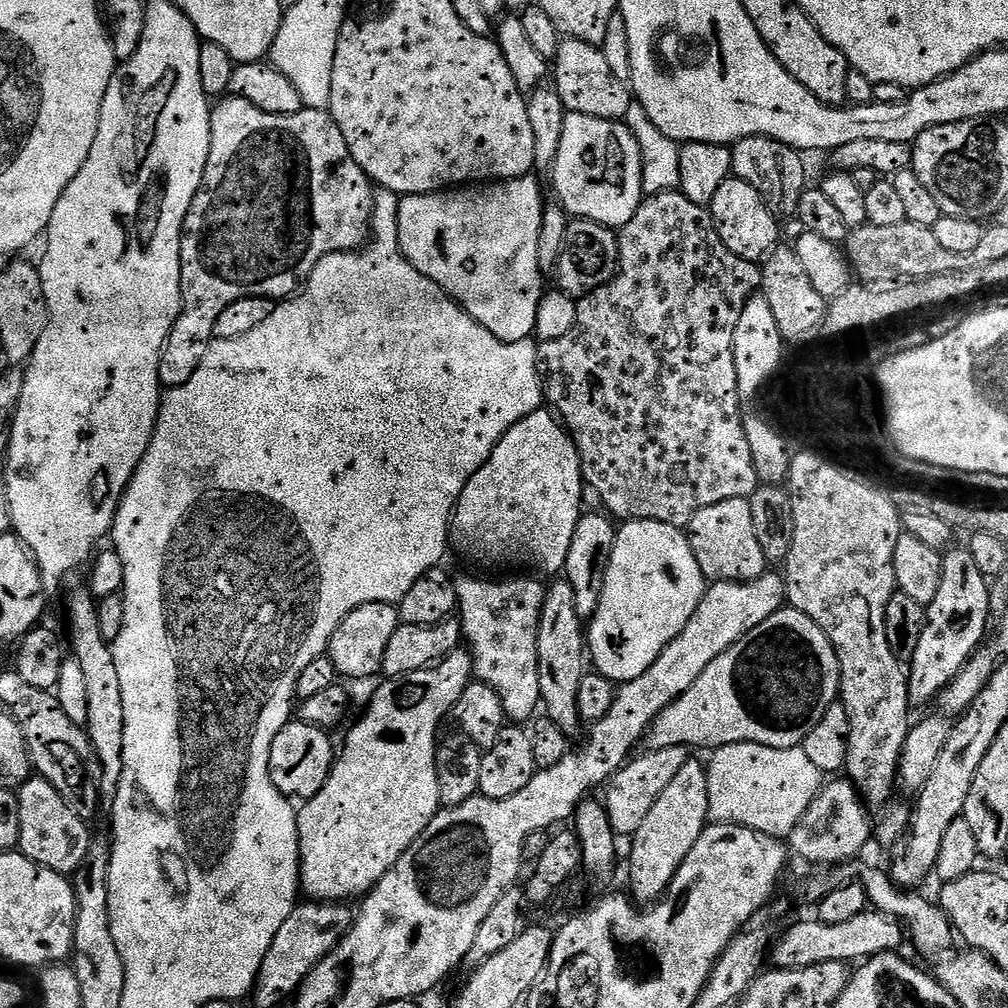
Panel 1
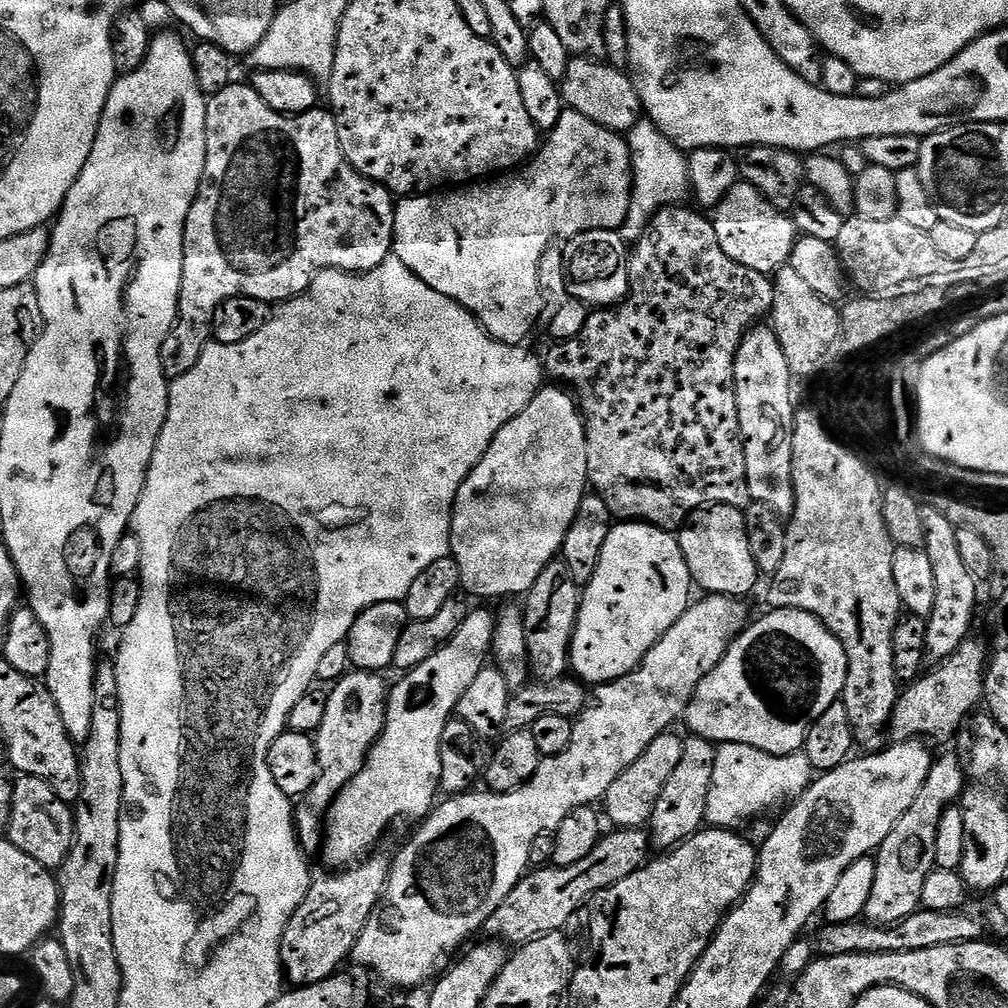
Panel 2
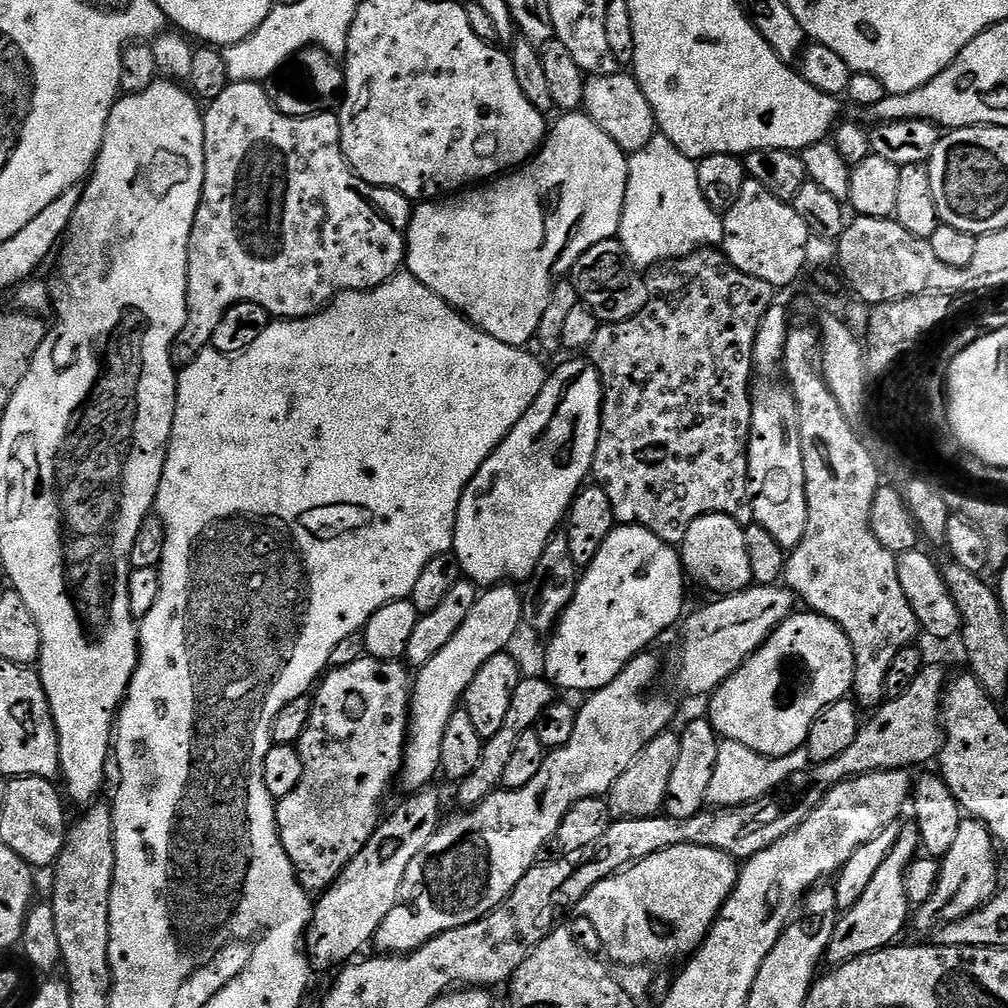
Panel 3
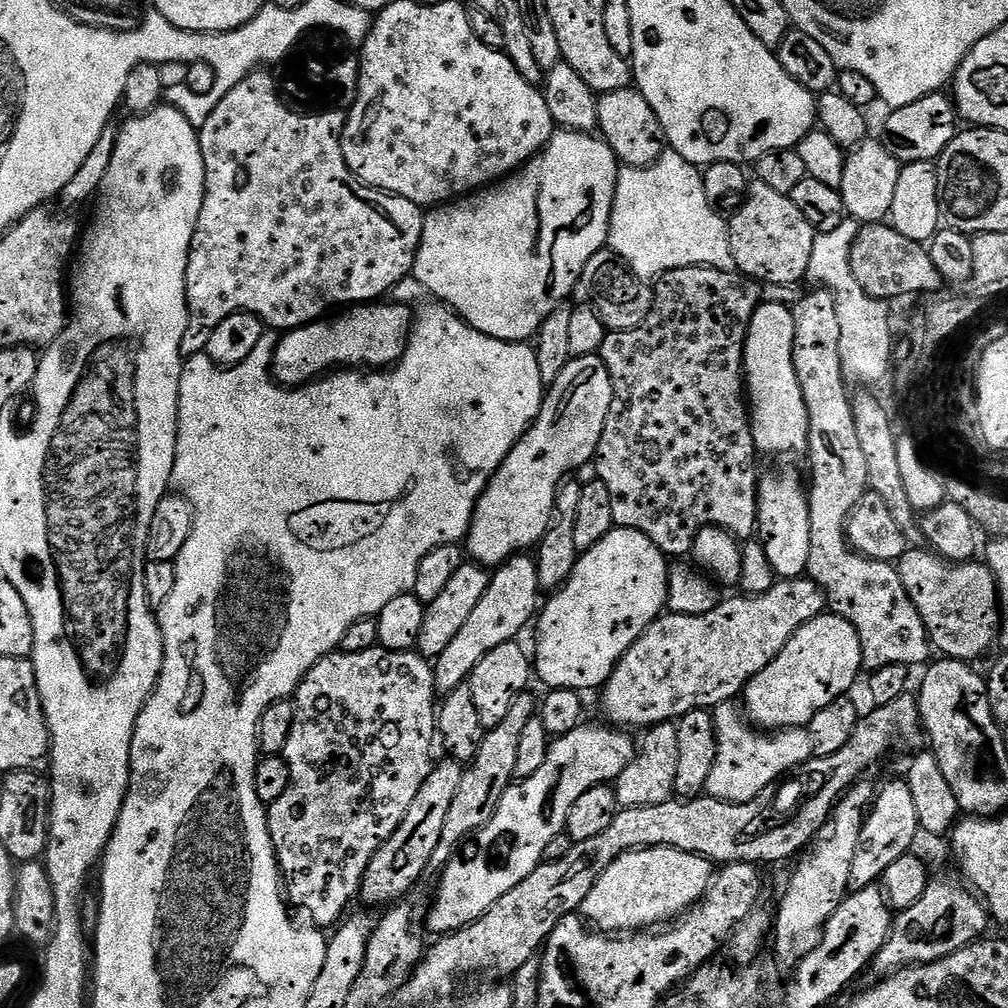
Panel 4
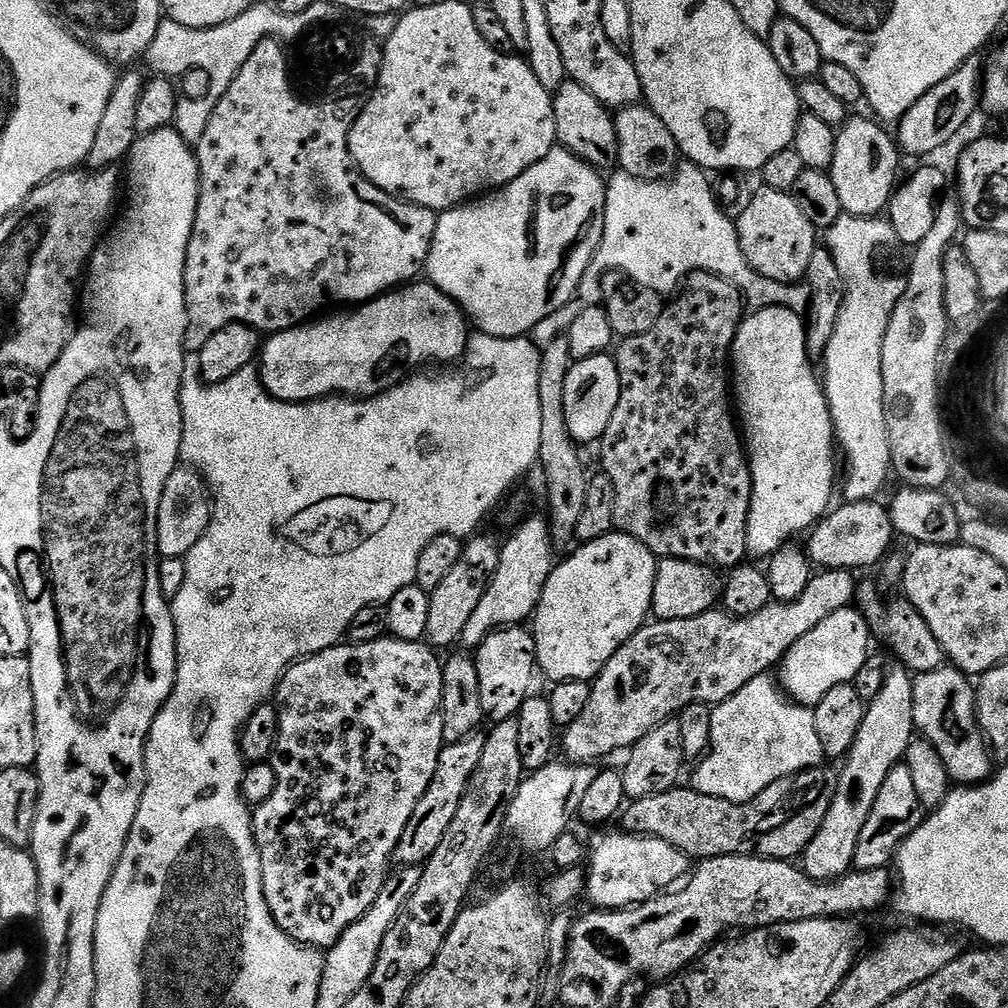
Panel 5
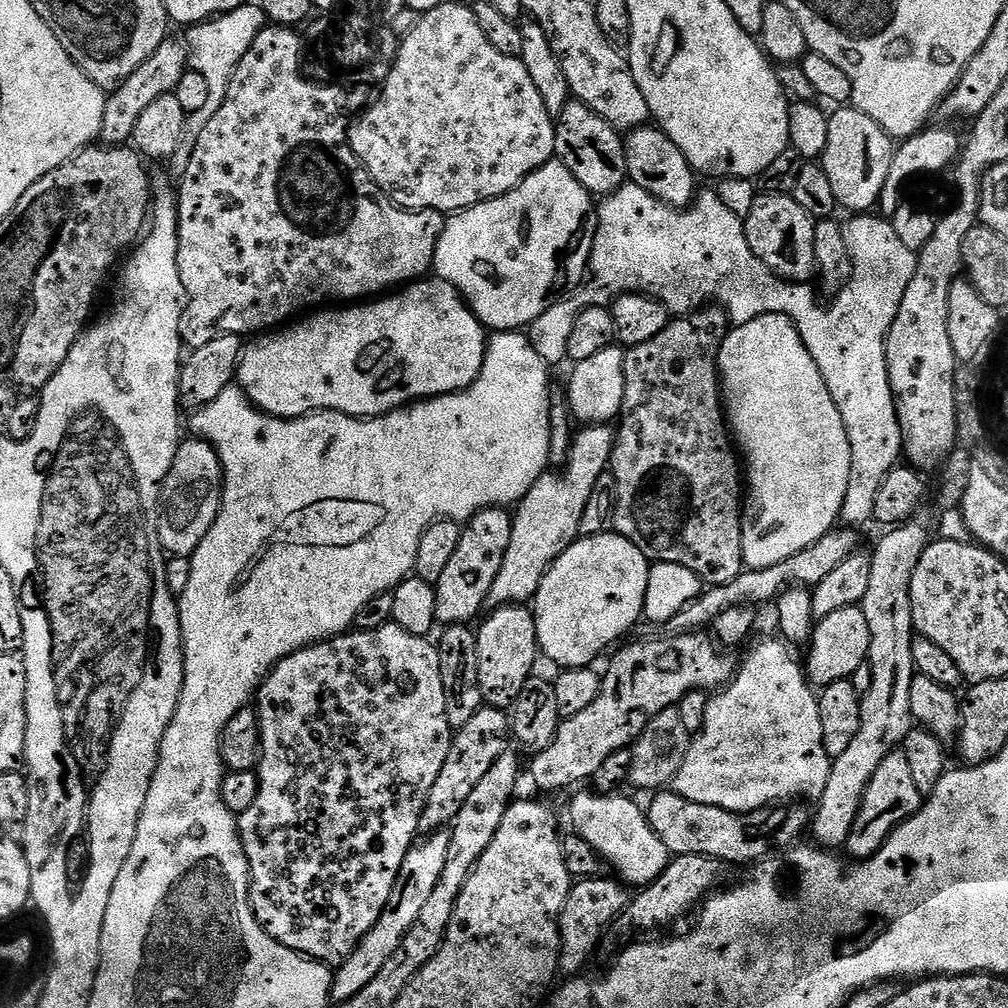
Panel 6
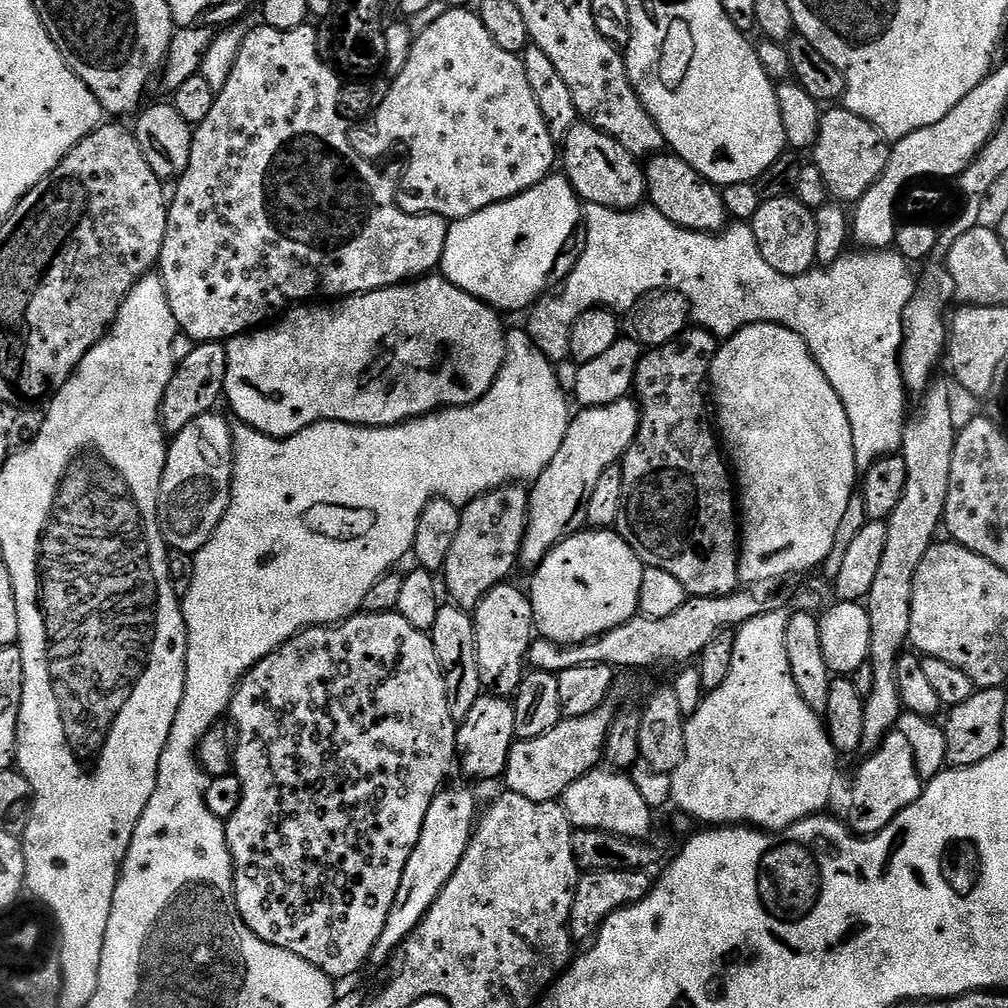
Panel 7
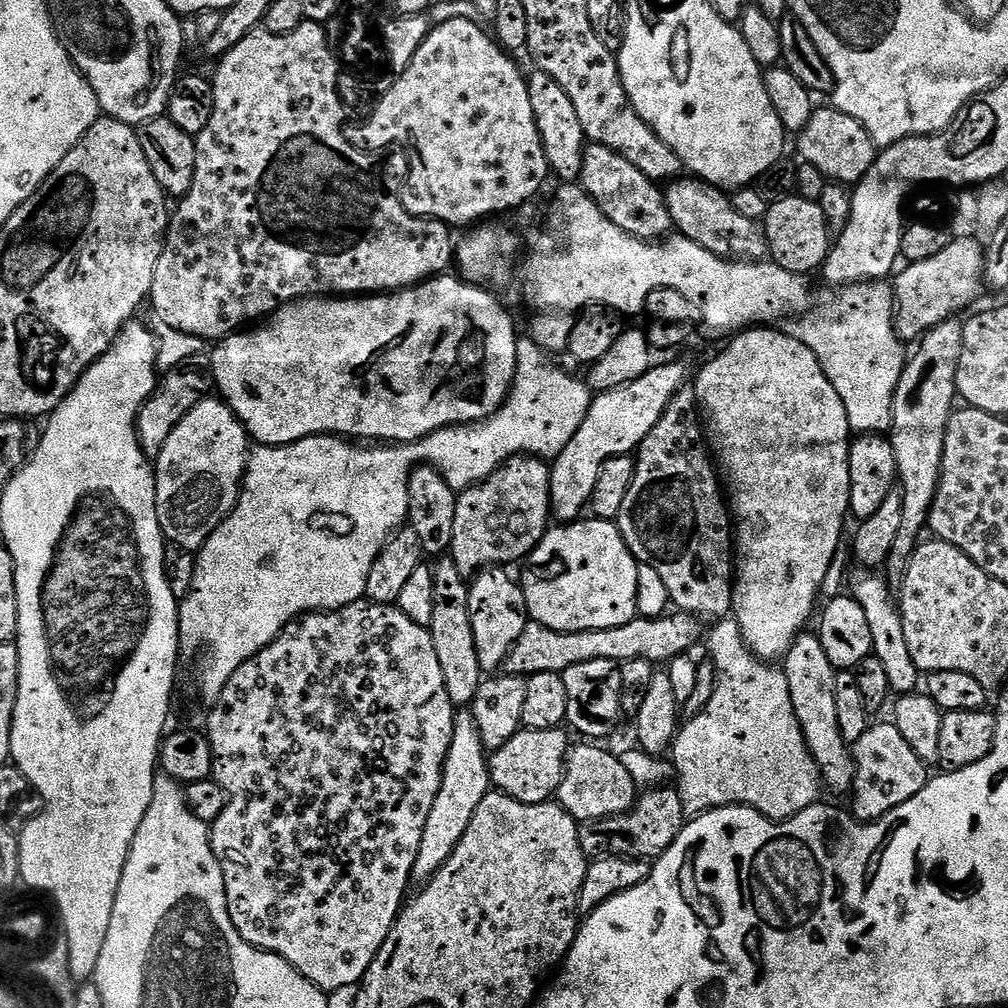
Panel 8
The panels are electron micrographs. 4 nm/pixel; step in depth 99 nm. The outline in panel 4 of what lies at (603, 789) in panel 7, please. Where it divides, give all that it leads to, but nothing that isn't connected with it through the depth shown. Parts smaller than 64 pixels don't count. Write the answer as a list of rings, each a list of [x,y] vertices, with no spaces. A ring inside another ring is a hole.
[[[637,848],[623,852],[618,859],[610,862],[610,866],[606,866],[598,882],[594,882],[590,894],[586,894],[586,902],[582,902],[579,915],[589,925],[595,926],[605,934],[632,934],[637,930],[648,930],[659,925],[656,924],[659,920],[675,921],[688,909],[693,908],[712,885],[713,875],[712,861],[693,852],[683,852],[673,848]]]

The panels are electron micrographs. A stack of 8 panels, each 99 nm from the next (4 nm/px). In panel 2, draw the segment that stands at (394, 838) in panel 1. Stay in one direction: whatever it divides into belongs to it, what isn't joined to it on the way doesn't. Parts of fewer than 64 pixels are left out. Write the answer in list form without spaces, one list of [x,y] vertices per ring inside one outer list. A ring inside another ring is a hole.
[[[473,607],[469,611],[466,622],[458,626],[458,634],[450,642],[391,685],[382,734],[362,770],[336,795],[328,811],[322,857],[332,867],[329,869],[343,870],[367,860],[377,851],[376,843],[395,820],[409,816],[415,822],[423,821],[437,803],[442,774],[442,730],[446,730],[462,694],[466,694],[492,655],[496,616],[488,609],[491,607],[480,607],[484,608]]]

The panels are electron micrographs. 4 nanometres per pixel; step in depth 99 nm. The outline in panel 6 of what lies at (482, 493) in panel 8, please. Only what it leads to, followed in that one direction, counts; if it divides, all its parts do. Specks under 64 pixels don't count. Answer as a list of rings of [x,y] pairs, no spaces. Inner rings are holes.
[[[501,506],[475,512],[471,520],[463,525],[458,547],[454,549],[442,578],[438,578],[434,585],[436,619],[441,625],[471,625],[472,619],[485,611],[490,586],[494,586],[494,578],[498,578],[498,570],[502,570],[502,560],[506,558],[506,549],[510,546],[512,518],[513,513],[507,507]]]

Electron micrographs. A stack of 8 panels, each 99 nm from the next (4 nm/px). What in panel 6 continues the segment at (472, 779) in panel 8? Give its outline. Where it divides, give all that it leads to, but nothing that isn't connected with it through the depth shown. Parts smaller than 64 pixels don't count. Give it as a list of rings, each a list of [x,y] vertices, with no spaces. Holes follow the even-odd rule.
[[[437,830],[412,845],[412,849],[406,854],[406,862],[402,862],[402,870],[398,870],[396,885],[390,894],[390,902],[386,902],[386,910],[360,939],[356,949],[346,959],[341,960],[335,969],[332,978],[333,1005],[339,1006],[344,1000],[354,998],[354,994],[358,994],[358,990],[362,990],[362,986],[366,986],[366,982],[370,982],[370,978],[374,978],[374,974],[382,970],[386,958],[390,958],[390,954],[398,950],[406,930],[414,926],[423,904],[430,898],[434,886],[438,886],[438,878],[442,876],[442,869],[446,866],[446,850],[450,850],[450,838],[444,830]]]

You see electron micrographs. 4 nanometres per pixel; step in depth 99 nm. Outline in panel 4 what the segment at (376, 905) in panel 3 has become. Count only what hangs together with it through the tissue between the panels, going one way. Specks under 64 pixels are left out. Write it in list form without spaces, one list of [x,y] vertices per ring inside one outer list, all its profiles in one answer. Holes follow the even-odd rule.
[[[451,758],[433,763],[432,772],[422,782],[422,790],[414,802],[410,802],[410,810],[406,818],[390,834],[390,838],[376,851],[370,866],[364,875],[360,887],[359,899],[368,904],[384,904],[391,906],[403,901],[404,896],[420,880],[424,871],[429,871],[434,850],[438,850],[438,838],[442,838],[442,826],[446,822],[446,814],[450,811],[450,802],[454,802],[454,793],[462,782],[464,768]]]

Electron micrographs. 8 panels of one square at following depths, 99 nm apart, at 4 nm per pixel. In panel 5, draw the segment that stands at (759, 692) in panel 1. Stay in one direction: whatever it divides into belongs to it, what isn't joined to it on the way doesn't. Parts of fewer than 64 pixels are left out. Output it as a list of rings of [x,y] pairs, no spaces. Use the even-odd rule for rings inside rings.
[[[855,607],[838,610],[838,614],[830,614],[826,622],[814,626],[810,634],[798,638],[794,646],[784,655],[778,665],[778,683],[794,704],[815,706],[826,698],[834,686],[851,684],[855,681],[858,670],[868,661],[868,636],[870,640],[870,625],[864,619],[864,613]]]

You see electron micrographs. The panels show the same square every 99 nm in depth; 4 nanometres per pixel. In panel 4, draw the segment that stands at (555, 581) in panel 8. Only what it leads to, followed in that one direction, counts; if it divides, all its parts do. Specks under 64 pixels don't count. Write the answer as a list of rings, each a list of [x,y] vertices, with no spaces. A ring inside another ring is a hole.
[[[613,527],[610,534],[606,534],[606,538],[602,538],[602,542],[598,542],[598,546],[594,546],[589,552],[583,553],[580,559],[576,561],[574,570],[570,574],[568,581],[558,589],[551,593],[552,596],[548,601],[543,601],[542,607],[538,612],[536,624],[536,656],[534,652],[534,676],[538,681],[541,680],[545,685],[545,689],[554,688],[575,688],[577,692],[587,693],[587,688],[603,689],[604,684],[610,678],[610,674],[618,666],[618,662],[626,654],[626,650],[630,650],[630,646],[634,646],[634,642],[638,642],[638,638],[642,635],[650,625],[656,621],[665,611],[668,603],[668,570],[670,567],[669,557],[665,556],[662,550],[658,550],[658,546],[654,546],[654,542],[650,542],[650,538],[646,538],[646,534],[642,534],[638,530],[630,530],[629,528]]]

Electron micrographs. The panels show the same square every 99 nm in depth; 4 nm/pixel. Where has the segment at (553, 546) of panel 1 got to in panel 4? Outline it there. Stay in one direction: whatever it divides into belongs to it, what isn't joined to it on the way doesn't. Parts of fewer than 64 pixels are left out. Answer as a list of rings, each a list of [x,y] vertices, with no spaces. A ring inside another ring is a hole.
[[[599,355],[577,356],[558,374],[558,378],[544,393],[538,418],[522,434],[522,438],[512,447],[510,454],[498,466],[498,470],[488,480],[486,490],[478,498],[472,521],[466,537],[466,552],[475,563],[485,566],[505,564],[511,556],[518,556],[535,549],[546,526],[550,526],[550,514],[554,508],[554,498],[560,485],[569,479],[571,472],[579,470],[583,464],[593,463],[602,430],[606,426],[606,414],[610,414],[612,383],[606,366]]]

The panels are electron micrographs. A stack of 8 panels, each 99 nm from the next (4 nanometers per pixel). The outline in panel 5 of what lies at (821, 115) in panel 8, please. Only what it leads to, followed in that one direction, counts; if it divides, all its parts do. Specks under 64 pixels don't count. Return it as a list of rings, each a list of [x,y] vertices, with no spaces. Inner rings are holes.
[[[864,116],[857,120],[856,117],[850,118],[837,131],[834,142],[834,162],[830,175],[838,189],[838,202],[842,202],[844,212],[850,215],[879,217],[887,209],[892,193],[898,187],[896,171],[900,168],[902,153],[893,133],[889,129],[887,132],[883,123],[872,120]]]

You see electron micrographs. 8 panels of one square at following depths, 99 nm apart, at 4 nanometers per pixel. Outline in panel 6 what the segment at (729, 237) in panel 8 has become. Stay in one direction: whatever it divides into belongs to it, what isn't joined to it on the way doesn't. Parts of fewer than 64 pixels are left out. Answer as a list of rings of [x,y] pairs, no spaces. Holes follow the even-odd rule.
[[[645,126],[627,133],[624,149],[628,163],[628,180],[642,186],[642,190],[646,190],[646,194],[670,205],[671,208],[681,210],[687,209],[696,199],[698,195],[697,173],[686,158],[686,154],[682,154],[682,150],[678,150],[678,146],[674,146],[672,139],[659,126]]]

